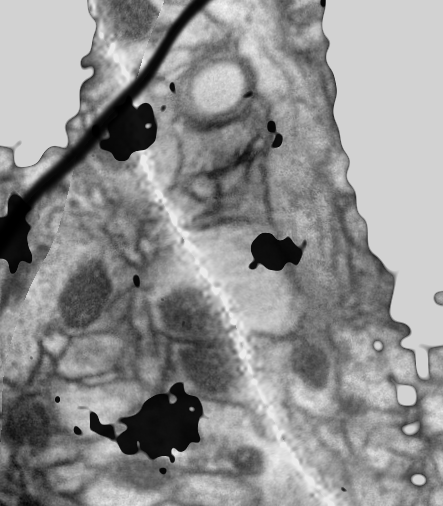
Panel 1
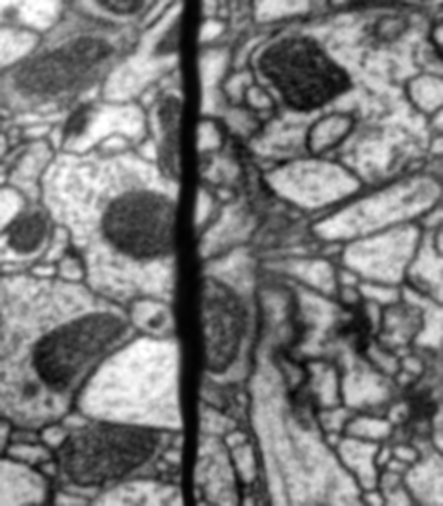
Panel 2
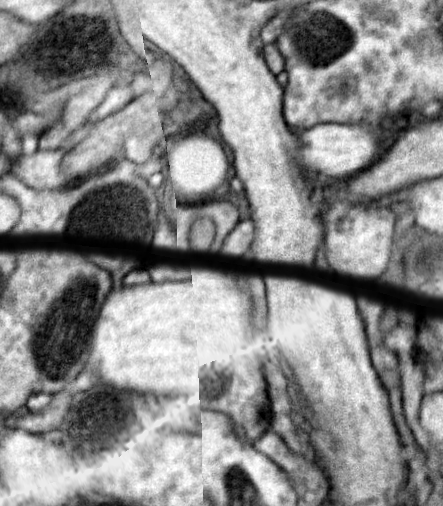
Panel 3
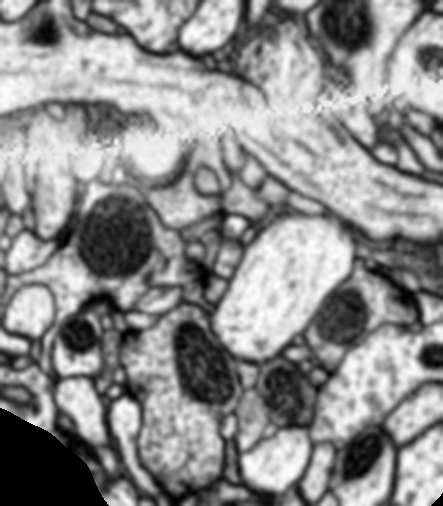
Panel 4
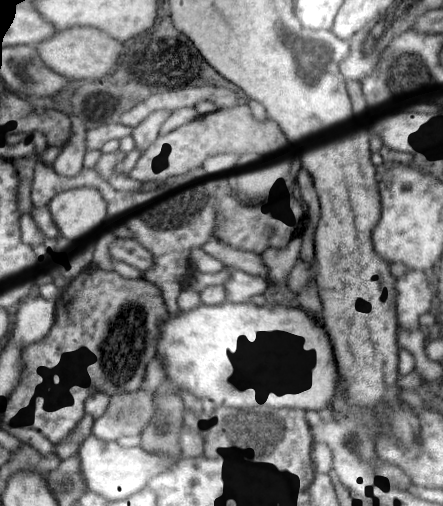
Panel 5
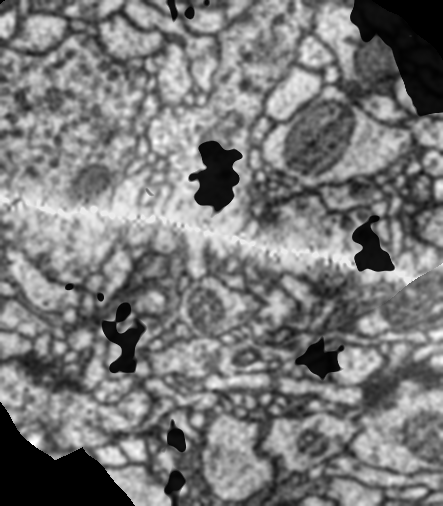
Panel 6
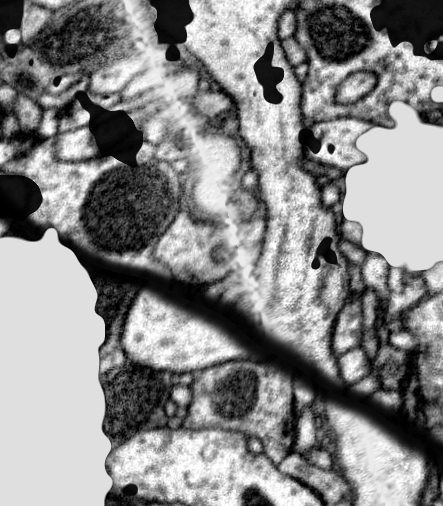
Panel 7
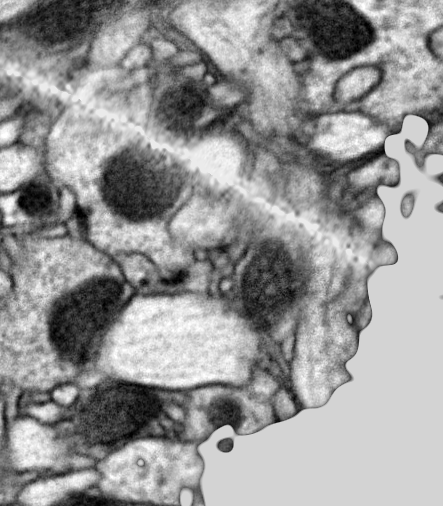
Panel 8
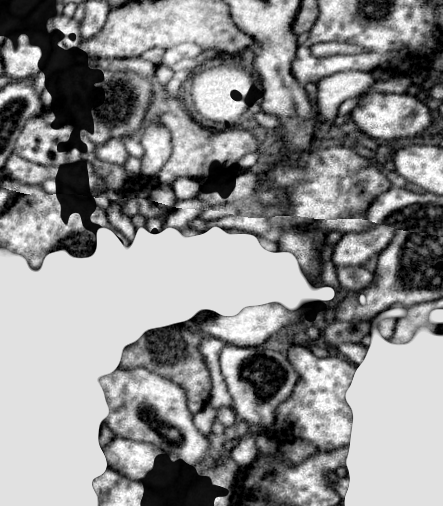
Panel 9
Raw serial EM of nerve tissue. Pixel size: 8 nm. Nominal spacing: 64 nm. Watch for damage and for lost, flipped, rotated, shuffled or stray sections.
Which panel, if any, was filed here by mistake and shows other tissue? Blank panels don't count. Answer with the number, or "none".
6

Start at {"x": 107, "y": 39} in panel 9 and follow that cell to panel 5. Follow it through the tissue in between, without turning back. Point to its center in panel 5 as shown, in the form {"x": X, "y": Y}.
{"x": 228, "y": 130}

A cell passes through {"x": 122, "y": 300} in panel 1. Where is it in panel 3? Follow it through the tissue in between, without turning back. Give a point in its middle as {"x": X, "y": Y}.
{"x": 85, "y": 381}

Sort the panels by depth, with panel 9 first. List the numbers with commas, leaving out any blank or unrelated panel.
9, 1, 5, 4, 3, 7, 8, 2

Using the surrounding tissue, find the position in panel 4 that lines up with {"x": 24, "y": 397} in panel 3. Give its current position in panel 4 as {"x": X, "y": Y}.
{"x": 218, "y": 434}

